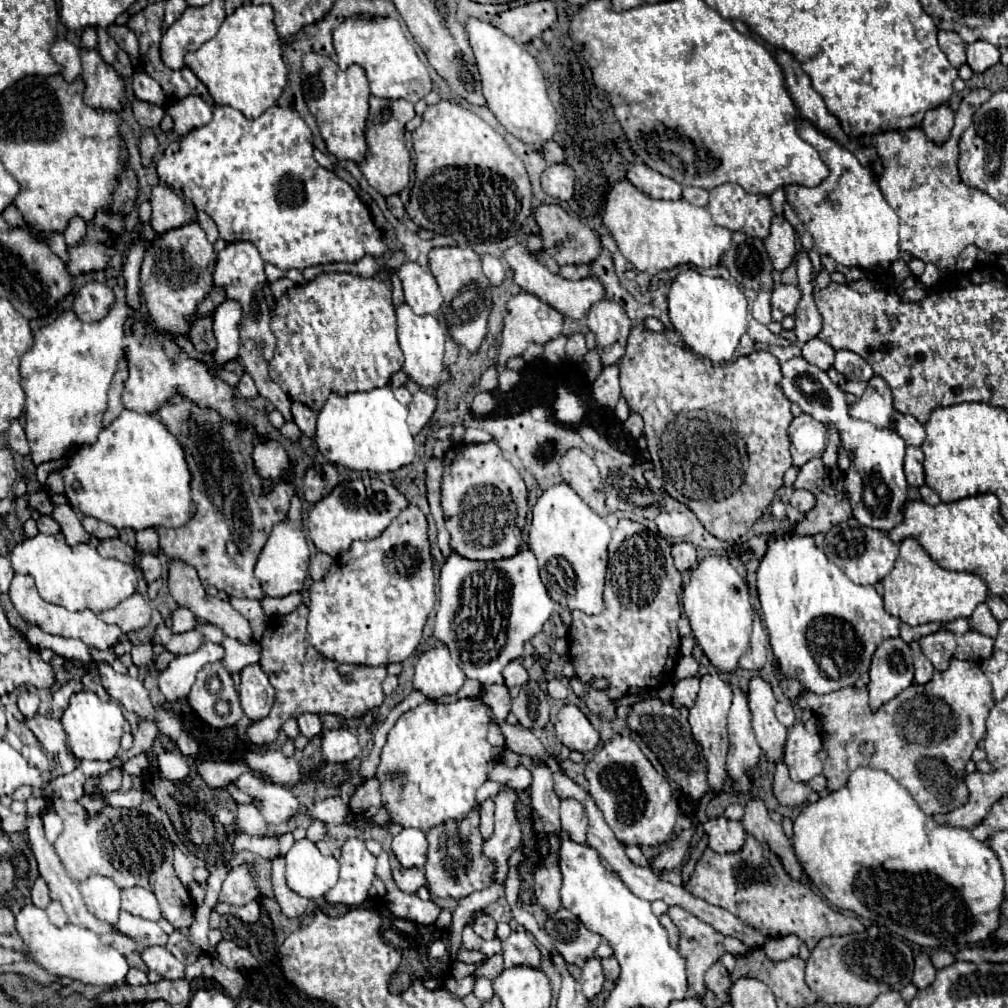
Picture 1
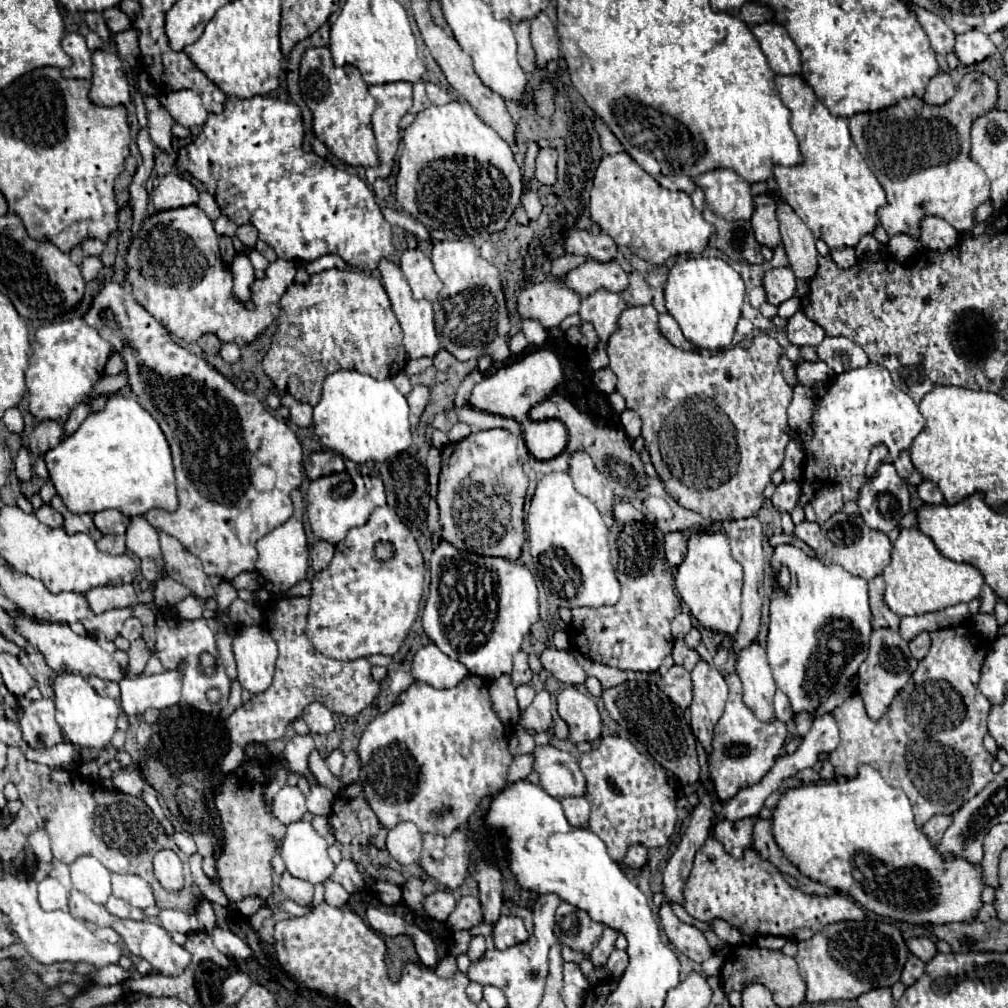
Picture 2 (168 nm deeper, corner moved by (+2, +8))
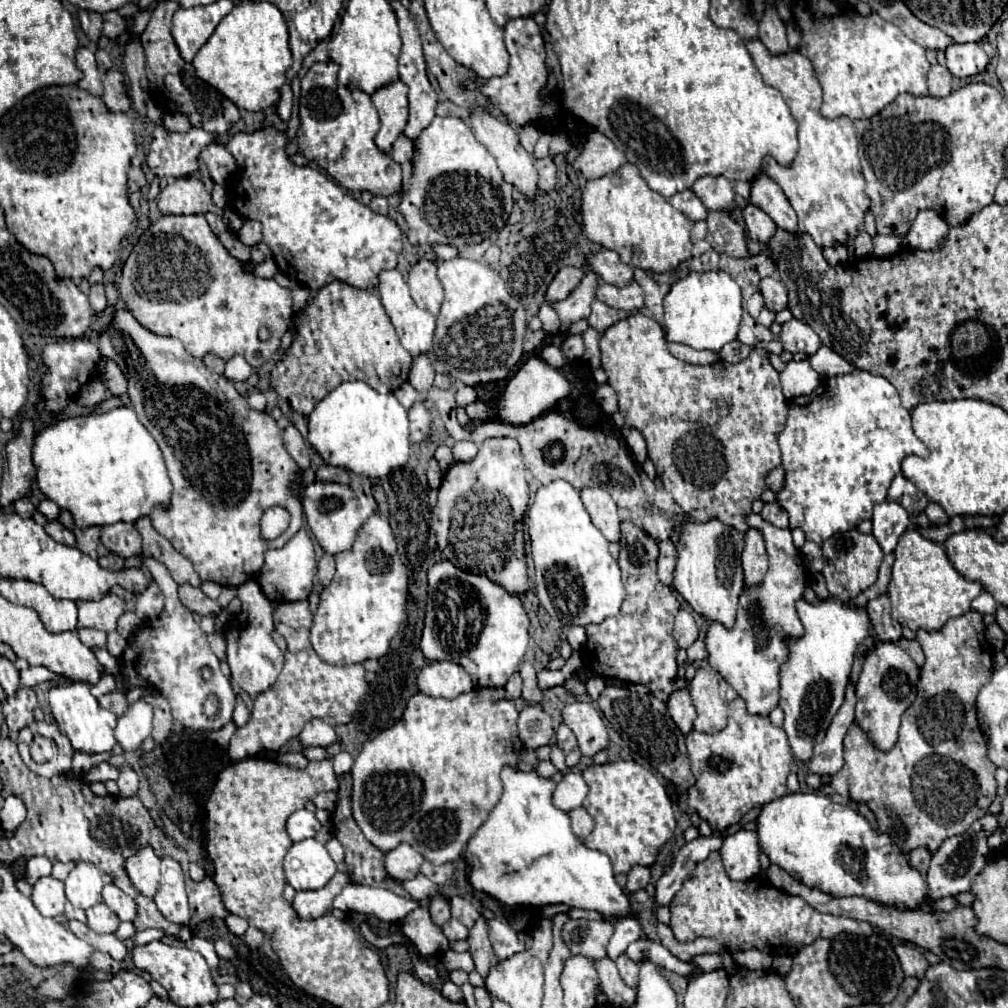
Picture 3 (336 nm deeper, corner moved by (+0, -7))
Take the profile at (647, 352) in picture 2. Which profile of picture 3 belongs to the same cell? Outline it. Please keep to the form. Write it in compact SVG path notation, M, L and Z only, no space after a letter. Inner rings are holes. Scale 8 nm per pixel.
M637 313L617 321L601 335L601 363L609 377L609 385L613 379L625 427L639 429L647 441L647 451L657 467L663 489L673 495L677 505L695 523L719 519L723 525L731 525L745 535L749 531L747 517L751 515L751 505L767 489L765 477L781 465L775 435L779 435L779 427L787 421L787 399L781 391L779 373L769 363L769 353L763 347L755 347L749 357L739 363L717 361L705 367L689 365L669 353L661 325ZM715 401L719 401L719 411L711 409ZM701 407L709 409L701 411ZM723 447L727 463L723 463Z

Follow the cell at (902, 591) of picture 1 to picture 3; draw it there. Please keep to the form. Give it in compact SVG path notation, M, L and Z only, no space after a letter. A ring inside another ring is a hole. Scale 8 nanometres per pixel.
M915 529L901 535L895 549L893 577L887 595L891 599L891 613L903 627L909 627L911 631L937 631L947 623L947 619L965 615L971 609L971 601L981 593L983 587L977 581L969 581L955 571L941 545L921 537Z

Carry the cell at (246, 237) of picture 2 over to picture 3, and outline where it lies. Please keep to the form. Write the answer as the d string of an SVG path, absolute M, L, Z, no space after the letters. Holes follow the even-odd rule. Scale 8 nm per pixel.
M245 221L243 229L239 231L239 241L247 247L255 247L257 243L261 243L261 223L259 221Z

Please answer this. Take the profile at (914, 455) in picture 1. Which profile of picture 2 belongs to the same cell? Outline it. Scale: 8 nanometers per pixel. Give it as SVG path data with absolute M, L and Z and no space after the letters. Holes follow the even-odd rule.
M901 452L901 456L899 456L897 462L895 462L895 468L897 468L897 474L899 474L907 484L915 484L915 486L919 486L919 484L923 482L921 474L913 468L911 458L909 458L907 452Z

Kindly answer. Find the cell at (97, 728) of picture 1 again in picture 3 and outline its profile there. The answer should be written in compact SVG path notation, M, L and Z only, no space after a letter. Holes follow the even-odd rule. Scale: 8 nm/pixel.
M65 683L65 685L53 687L49 691L49 703L51 703L53 717L59 725L59 731L69 737L75 751L81 751L81 753L107 753L117 743L115 741L117 715L103 709L97 703L97 699L89 691L89 685L85 685L85 683Z

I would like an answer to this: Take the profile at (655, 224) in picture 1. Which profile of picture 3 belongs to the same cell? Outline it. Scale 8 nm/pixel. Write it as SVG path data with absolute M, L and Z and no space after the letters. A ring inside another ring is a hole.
M625 163L617 171L599 179L587 181L583 189L581 213L589 241L617 251L621 261L631 267L665 273L691 259L691 219L671 207L663 195L651 191L639 169L631 163Z

